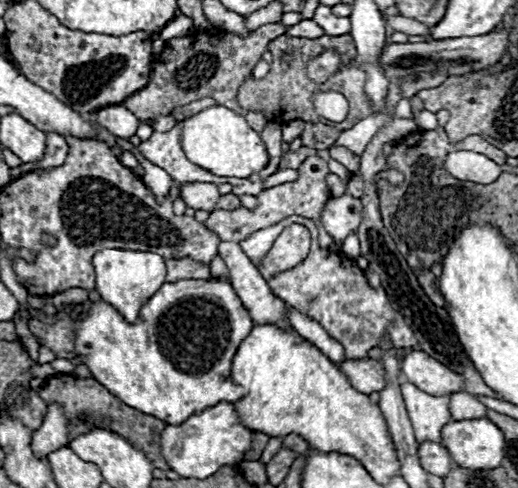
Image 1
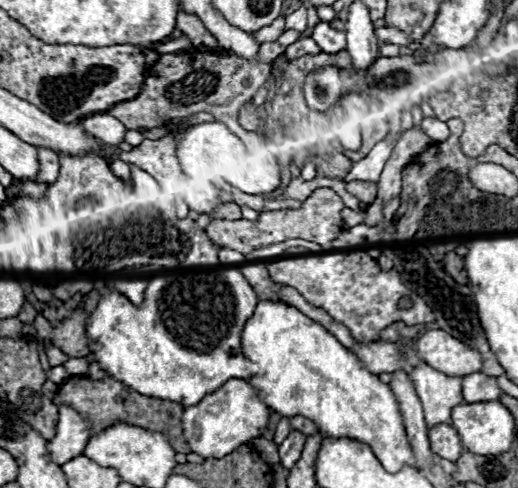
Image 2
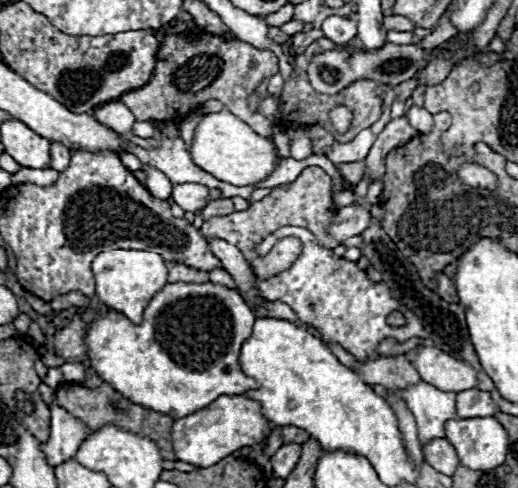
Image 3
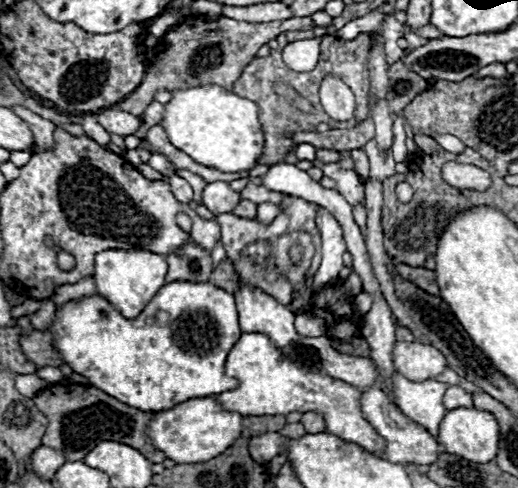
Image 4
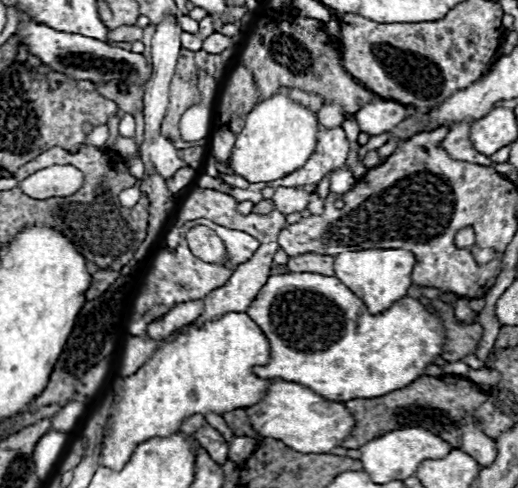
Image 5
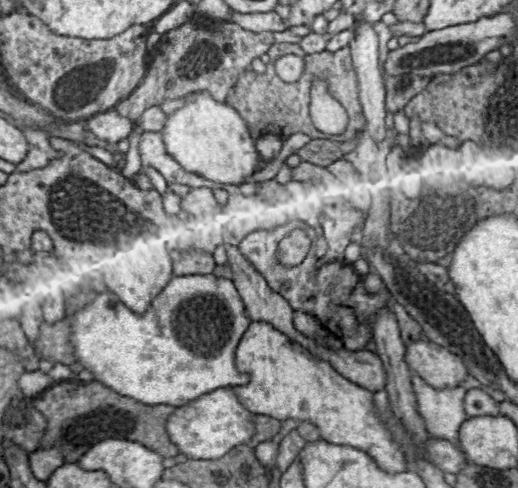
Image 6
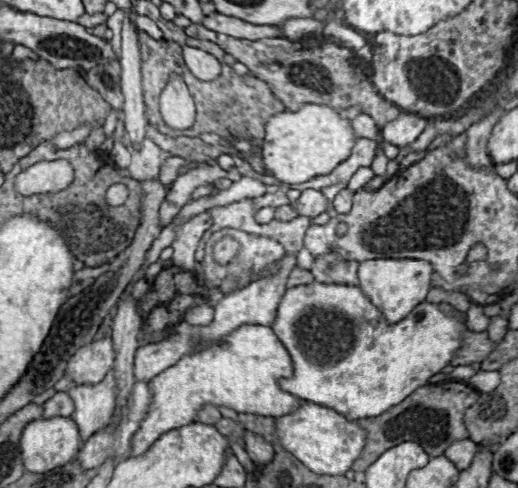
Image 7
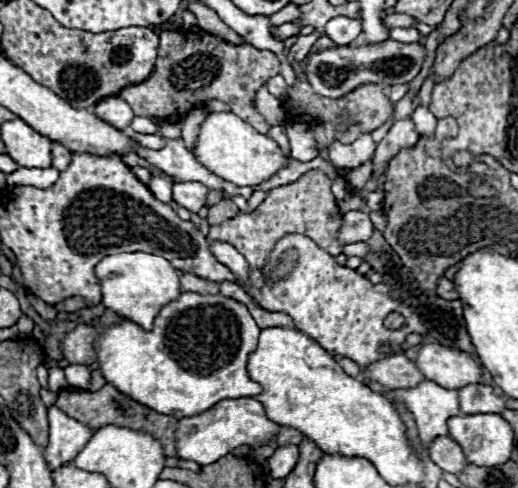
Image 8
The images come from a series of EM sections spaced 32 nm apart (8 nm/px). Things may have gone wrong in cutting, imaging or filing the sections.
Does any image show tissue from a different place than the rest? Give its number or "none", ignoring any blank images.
none

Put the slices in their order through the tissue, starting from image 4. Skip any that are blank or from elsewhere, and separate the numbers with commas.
4, 7, 6, 5, 1, 2, 3, 8

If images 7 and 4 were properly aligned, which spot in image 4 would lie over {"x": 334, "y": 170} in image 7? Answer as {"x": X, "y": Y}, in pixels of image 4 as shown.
{"x": 189, "y": 159}

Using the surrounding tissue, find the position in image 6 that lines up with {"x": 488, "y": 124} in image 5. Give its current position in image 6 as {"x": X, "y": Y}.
{"x": 13, "y": 135}

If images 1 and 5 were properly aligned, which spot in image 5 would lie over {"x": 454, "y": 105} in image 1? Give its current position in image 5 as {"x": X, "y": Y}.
{"x": 78, "y": 113}

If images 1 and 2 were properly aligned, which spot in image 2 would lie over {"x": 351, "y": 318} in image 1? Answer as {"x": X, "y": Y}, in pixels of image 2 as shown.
{"x": 358, "y": 301}

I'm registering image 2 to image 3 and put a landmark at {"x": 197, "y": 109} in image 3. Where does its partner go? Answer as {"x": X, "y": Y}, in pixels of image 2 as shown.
{"x": 190, "y": 120}

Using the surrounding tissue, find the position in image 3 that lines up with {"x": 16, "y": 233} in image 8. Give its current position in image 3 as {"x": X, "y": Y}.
{"x": 17, "y": 233}

